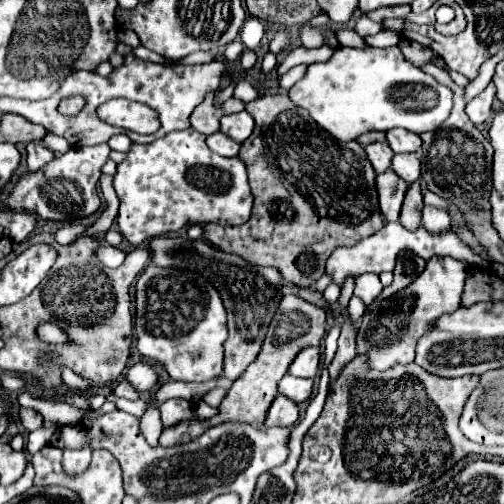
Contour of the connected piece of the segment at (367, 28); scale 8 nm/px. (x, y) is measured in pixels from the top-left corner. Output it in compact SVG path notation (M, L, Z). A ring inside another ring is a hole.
M367 15L361 16L355 23L354 30L362 37L376 35L381 31L381 25L370 20Z

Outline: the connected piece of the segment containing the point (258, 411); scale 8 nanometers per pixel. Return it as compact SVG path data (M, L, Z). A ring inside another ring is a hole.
M288 294L282 298L278 312L274 316L274 320L270 322L266 340L262 344L260 354L256 356L256 360L244 370L244 374L232 382L232 386L228 388L222 404L218 406L218 414L196 422L196 420L182 420L174 426L168 426L162 430L160 436L160 444L162 446L174 446L176 442L190 442L192 438L204 434L206 430L224 424L224 422L242 422L242 424L256 424L258 428L264 428L264 420L268 414L268 408L272 406L274 398L278 396L278 382L282 380L282 376L288 372L288 366L292 364L292 358L296 358L296 354L308 346L318 346L322 336L326 332L326 312L294 294Z

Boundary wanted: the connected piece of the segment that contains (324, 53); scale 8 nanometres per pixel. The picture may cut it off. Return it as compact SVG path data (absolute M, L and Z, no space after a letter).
M324 44L324 46L320 46L320 48L304 48L304 46L300 46L300 48L294 48L292 52L288 52L288 56L284 58L284 62L281 62L277 65L277 71L279 75L282 75L292 66L296 66L296 64L312 64L312 62L324 62L324 60L328 60L330 56L332 56L332 52L334 52L334 48L330 48L328 44Z

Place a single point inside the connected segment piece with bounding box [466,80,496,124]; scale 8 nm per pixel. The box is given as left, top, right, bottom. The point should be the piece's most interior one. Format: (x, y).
(479, 110)

